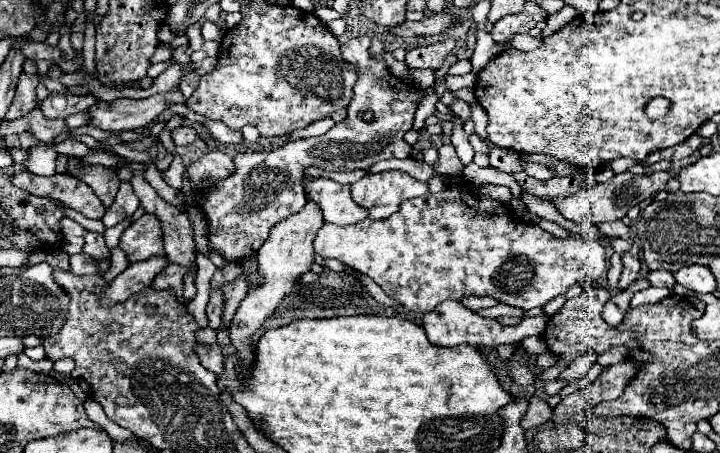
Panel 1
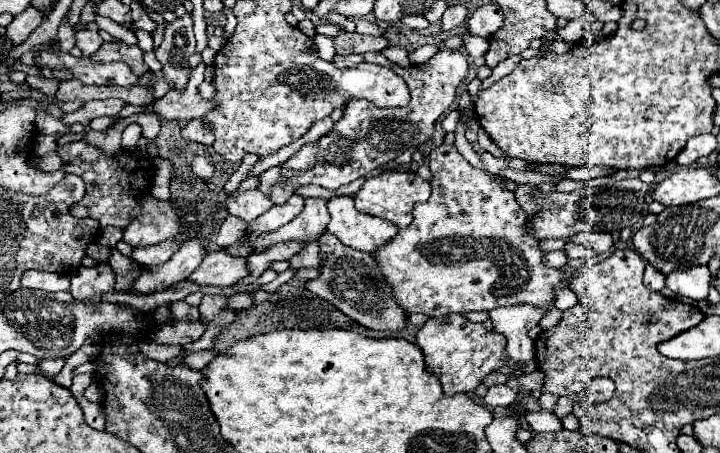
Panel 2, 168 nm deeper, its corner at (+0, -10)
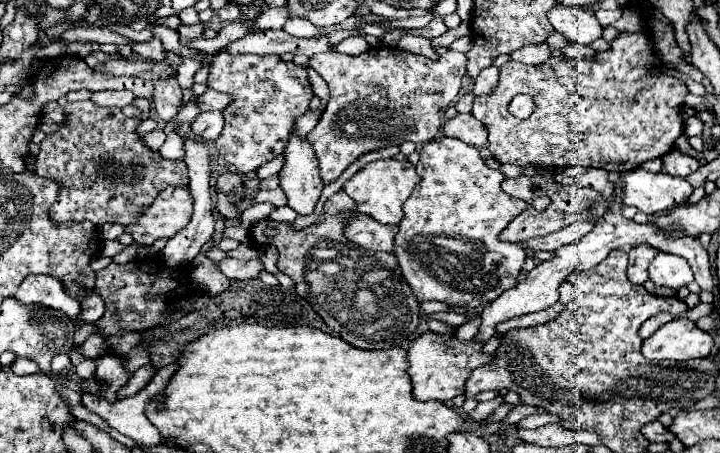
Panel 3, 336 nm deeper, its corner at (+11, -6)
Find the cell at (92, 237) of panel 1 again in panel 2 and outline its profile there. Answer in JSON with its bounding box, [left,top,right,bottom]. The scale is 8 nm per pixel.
[70,262,116,306]

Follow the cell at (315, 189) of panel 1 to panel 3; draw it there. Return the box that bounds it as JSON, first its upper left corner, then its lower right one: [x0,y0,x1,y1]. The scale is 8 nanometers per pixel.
[345,214,397,252]

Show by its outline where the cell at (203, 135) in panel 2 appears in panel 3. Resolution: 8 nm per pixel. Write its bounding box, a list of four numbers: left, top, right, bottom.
[191,112,223,140]

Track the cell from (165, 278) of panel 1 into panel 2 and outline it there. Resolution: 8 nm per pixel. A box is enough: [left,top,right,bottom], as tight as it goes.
[188,250,246,286]

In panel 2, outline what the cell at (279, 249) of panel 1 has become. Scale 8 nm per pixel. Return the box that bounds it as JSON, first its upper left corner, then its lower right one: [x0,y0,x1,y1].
[254,198,330,252]

